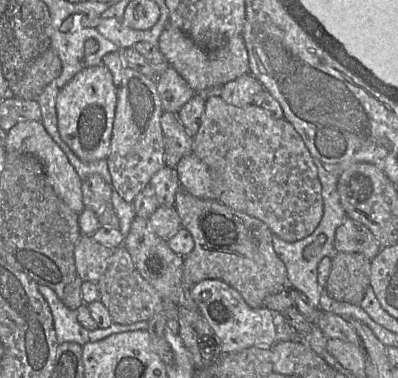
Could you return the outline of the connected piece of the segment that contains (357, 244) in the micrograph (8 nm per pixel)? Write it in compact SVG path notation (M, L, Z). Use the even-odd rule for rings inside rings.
M348 217L336 230L334 248L337 252L360 253L371 261L382 247L365 225Z

